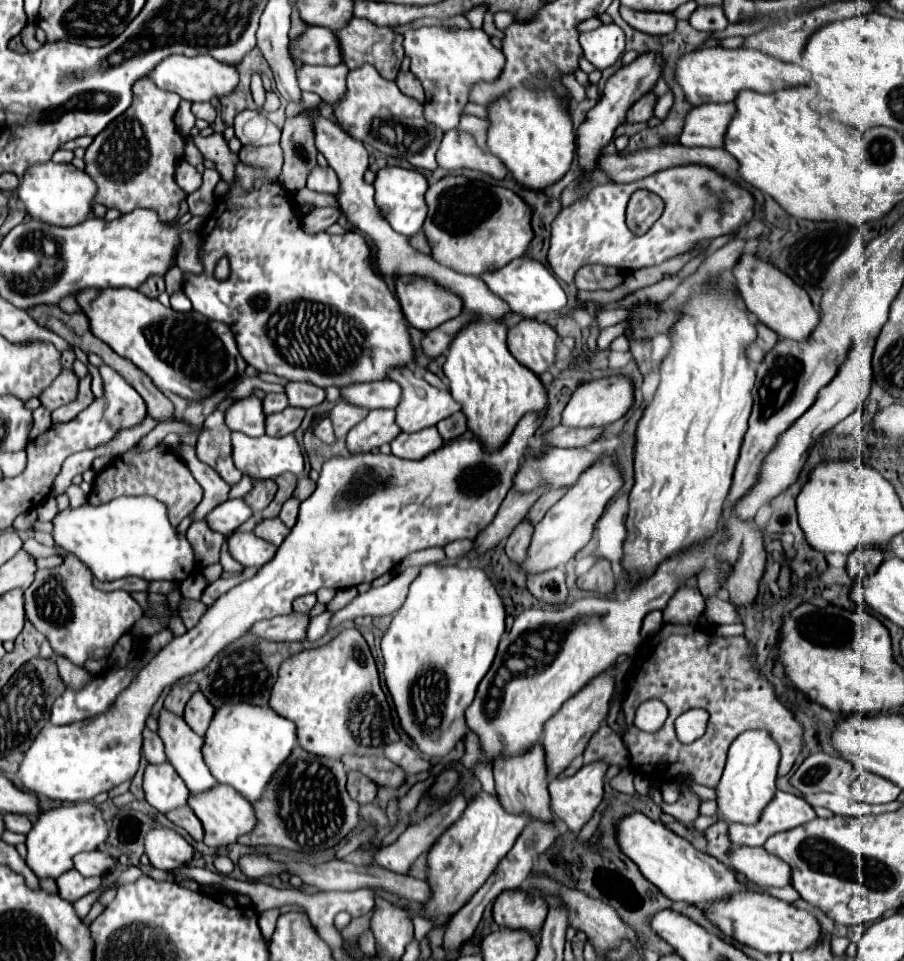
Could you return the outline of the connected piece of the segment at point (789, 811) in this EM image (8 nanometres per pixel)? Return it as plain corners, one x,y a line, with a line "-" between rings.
778,790
774,800
764,808
758,824
730,824
730,840
742,846
762,846
770,836
792,830
814,818
816,812
800,796

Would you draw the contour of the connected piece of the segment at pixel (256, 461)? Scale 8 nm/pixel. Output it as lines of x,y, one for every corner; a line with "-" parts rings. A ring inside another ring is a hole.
232,432
232,458
234,464
240,472
252,476
254,480
262,478
276,478
284,472
292,474
302,474
304,470
304,456
300,450
300,444
292,434
282,436
282,438
270,438
270,436
260,436
260,438
250,438
242,432

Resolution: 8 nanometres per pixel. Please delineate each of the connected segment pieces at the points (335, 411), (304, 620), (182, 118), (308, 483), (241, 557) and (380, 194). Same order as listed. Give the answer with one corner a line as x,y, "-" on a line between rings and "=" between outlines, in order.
340,400
330,412
330,420
334,426
336,440
344,438
348,434
348,430
352,426
356,426
358,422
362,422
364,418
366,418
366,408
358,408
358,406
352,406
352,404
346,404
=
292,612
292,614
286,614
286,616
276,616
276,618
270,618
270,620
262,620
262,622
256,622
252,626
252,634
256,636
262,636
266,640
306,640
306,630
308,630
308,624
310,624
310,616
308,614
298,614
298,612
=
180,102
180,108
178,108
178,112
176,112
176,116
174,116
174,122
176,122
176,126
178,126
178,130
182,132
182,134
190,134
190,130
194,128
194,114
192,114
192,110
190,110
190,102
=
302,476
302,478
298,478
298,486
294,490
294,496
298,500
306,500
314,492
314,488
316,488
316,482
312,478
308,478
308,476
=
232,532
228,538
228,552
242,566
264,566
274,554
276,546
254,536
254,532
=
380,168
376,172
376,178
374,178
374,196
376,196
376,204
378,204
378,210
382,212
382,216
386,216
386,222
400,234
404,236
414,236
416,232
422,230
424,226
424,220
426,220
426,202
424,202
424,192
428,188
428,182
426,178
416,172
416,170
406,170
406,168

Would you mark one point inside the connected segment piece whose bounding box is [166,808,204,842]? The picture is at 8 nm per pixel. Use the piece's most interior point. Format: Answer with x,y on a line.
184,817

